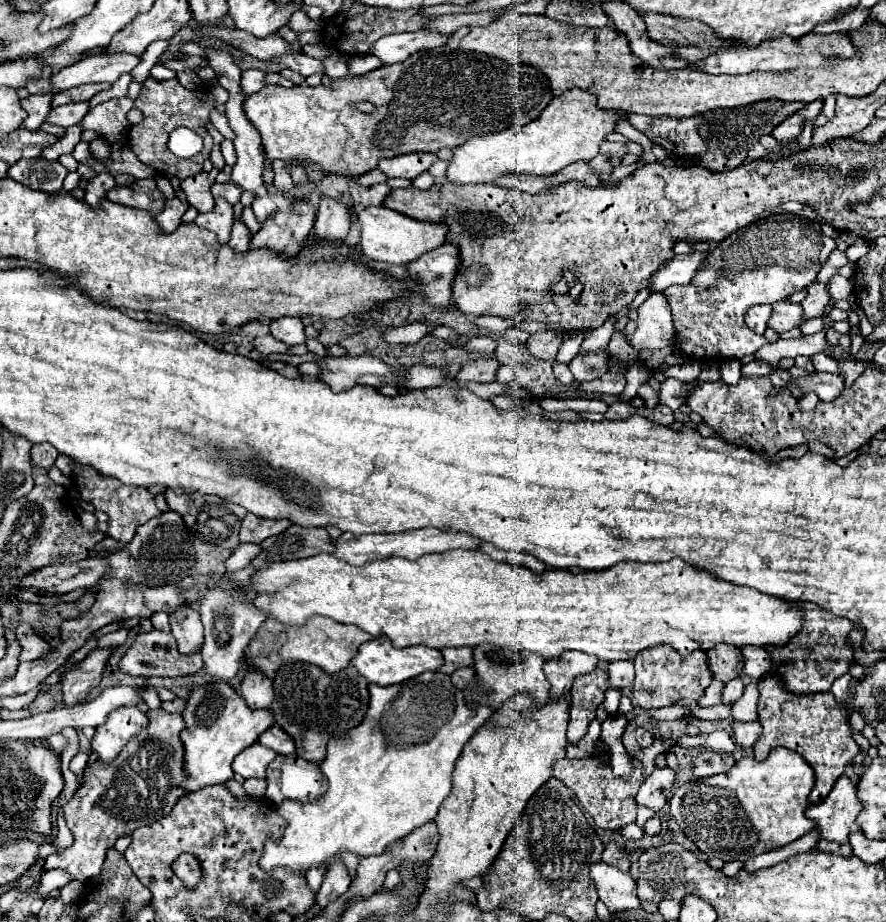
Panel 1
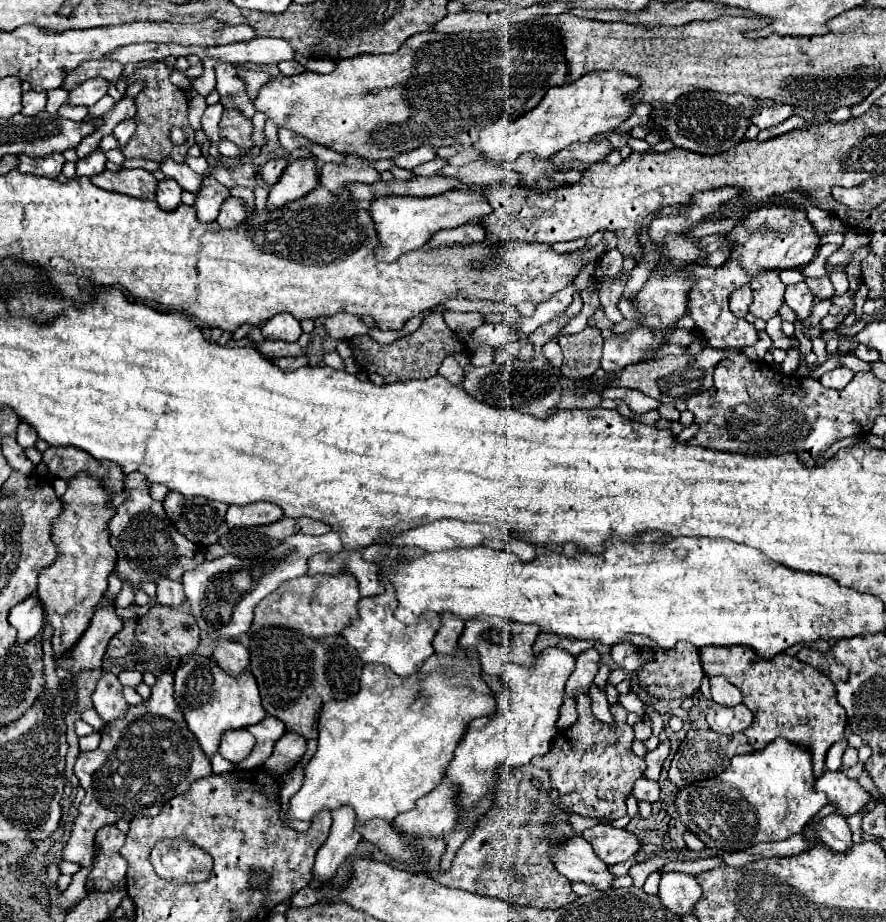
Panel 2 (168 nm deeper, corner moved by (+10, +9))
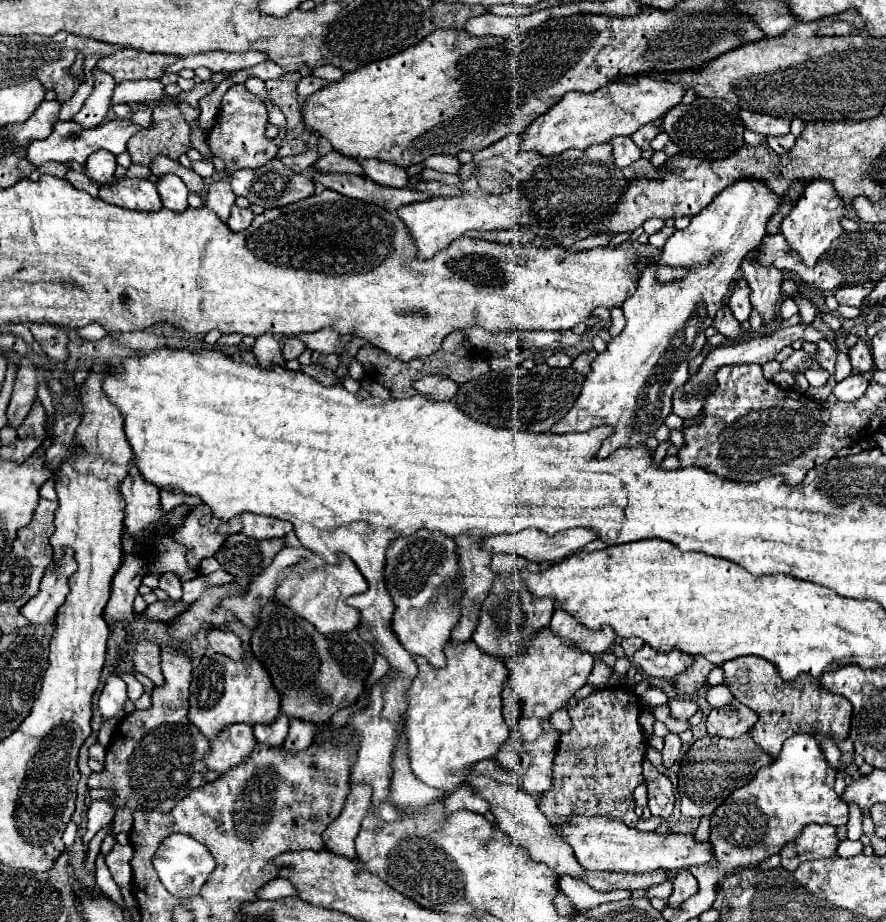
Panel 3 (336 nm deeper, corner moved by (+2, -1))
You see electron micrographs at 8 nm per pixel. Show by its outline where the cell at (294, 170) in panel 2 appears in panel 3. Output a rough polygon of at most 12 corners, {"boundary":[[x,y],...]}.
{"boundary":[[336,150],[316,162],[314,170],[336,174],[364,174],[360,160]]}

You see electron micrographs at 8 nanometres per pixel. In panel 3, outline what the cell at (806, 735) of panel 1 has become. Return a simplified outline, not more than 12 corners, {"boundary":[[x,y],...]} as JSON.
{"boundary":[[764,658],[722,664],[770,756],[794,734],[844,740],[852,704]]}

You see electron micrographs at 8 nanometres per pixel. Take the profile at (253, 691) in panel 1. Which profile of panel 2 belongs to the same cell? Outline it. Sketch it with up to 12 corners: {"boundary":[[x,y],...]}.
{"boundary":[[218,640],[214,658],[230,676],[250,666],[248,650],[236,640]]}

